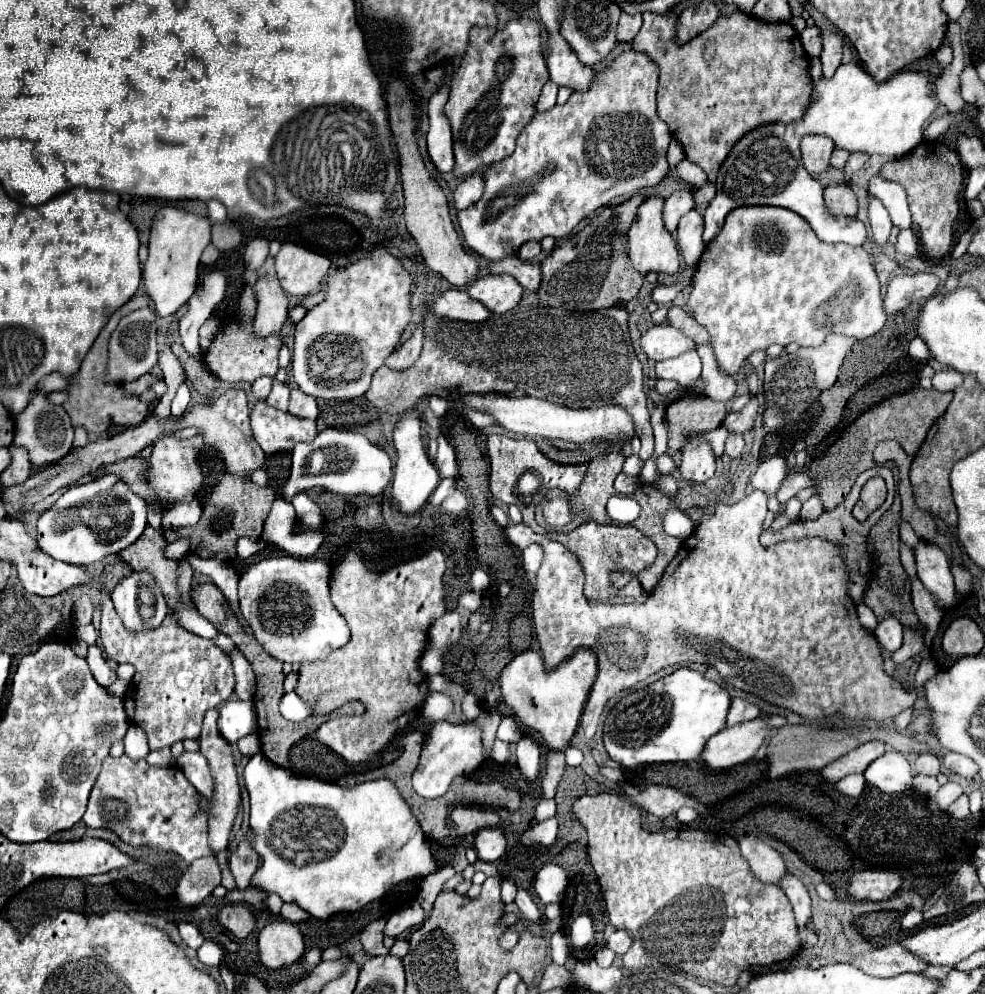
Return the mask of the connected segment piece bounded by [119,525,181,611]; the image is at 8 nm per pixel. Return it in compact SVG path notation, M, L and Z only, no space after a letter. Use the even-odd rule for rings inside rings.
M151 525L145 527L141 539L133 543L133 547L127 547L119 553L123 561L127 561L133 569L149 569L155 577L157 585L161 587L167 605L171 611L179 609L179 587L177 587L177 573L179 573L179 561L165 557L167 539L163 531L153 529Z

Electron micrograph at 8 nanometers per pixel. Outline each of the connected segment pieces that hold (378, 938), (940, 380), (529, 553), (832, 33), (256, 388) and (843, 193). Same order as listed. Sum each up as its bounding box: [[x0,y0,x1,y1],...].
[[360,919,389,956],[933,369,963,391],[523,545,543,573],[821,29,843,77],[251,377,273,399],[825,183,857,217]]

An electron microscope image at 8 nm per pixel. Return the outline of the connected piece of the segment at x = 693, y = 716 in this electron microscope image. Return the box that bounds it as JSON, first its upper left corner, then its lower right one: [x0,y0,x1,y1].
[603,667,731,769]

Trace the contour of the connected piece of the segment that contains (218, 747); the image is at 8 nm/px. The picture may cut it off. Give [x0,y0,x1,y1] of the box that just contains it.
[199,709,239,853]

